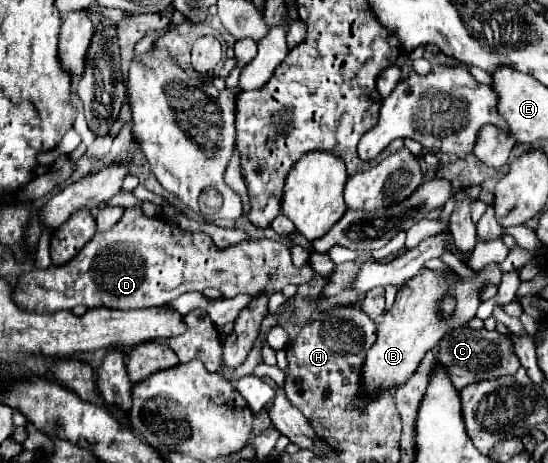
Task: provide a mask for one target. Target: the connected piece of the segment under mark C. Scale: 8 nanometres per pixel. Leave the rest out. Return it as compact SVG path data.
M468 327L452 329L440 341L440 351L436 353L436 359L450 371L450 379L456 389L464 389L468 383L506 377L520 369L520 361L512 351L512 335L510 333L500 335L498 331L486 331L486 329L478 329L478 331Z

